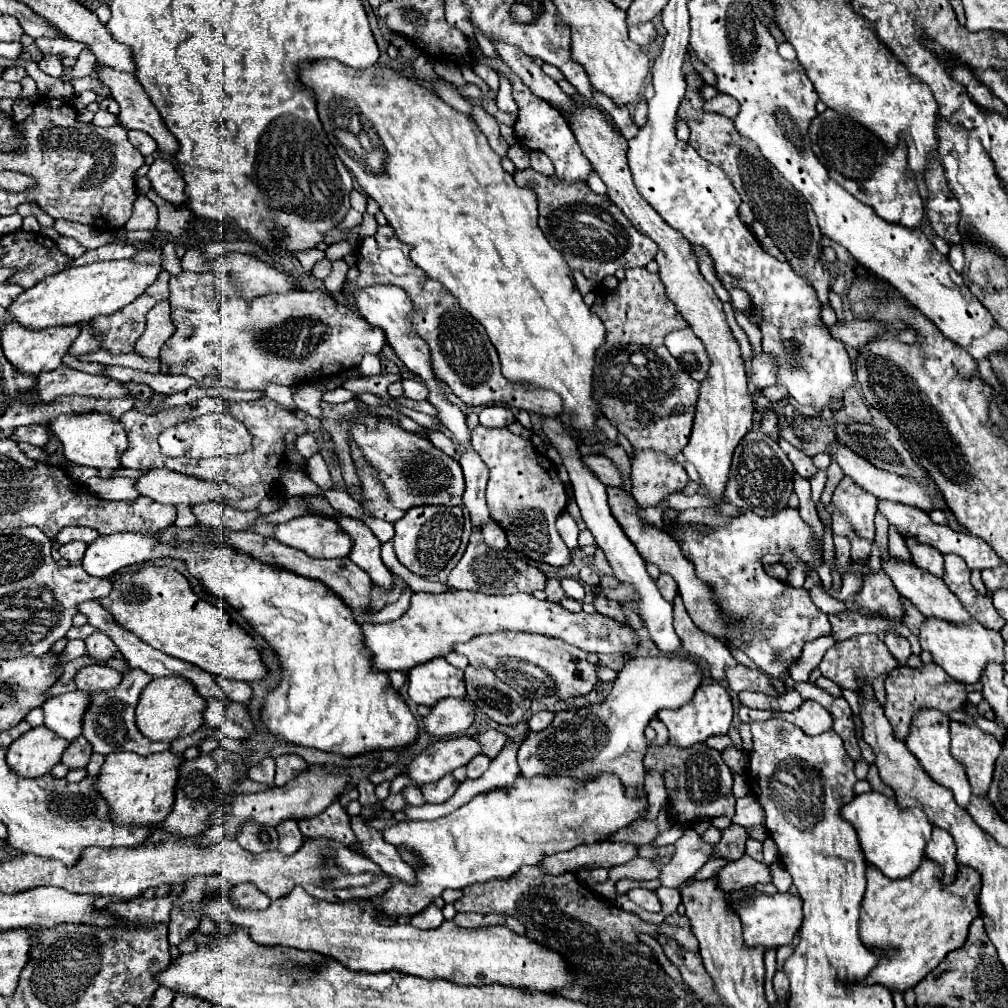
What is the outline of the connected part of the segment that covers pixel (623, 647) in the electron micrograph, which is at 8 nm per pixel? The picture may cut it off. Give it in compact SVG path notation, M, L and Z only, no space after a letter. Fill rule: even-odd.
M446 590L442 594L414 592L410 608L402 618L388 624L362 624L368 650L374 654L374 668L388 670L410 670L416 664L430 662L432 658L446 656L454 650L454 644L468 642L480 634L494 634L500 630L530 632L560 638L584 652L630 654L638 648L636 632L618 620L594 614L572 614L554 602L536 600L530 594L510 596L488 596L482 592L468 590Z

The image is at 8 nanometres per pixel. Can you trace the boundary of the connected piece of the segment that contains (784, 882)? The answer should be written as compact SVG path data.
M780 862L770 864L770 870L772 870L772 884L778 888L778 892L786 892L792 884L790 874L786 874L786 870L780 866Z

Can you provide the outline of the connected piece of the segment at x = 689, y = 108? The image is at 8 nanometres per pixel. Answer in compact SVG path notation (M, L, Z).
M696 72L686 74L686 84L688 84L688 88L686 88L686 96L678 108L678 120L684 120L690 128L688 144L692 148L696 148L696 152L704 160L716 164L730 176L742 202L746 202L752 208L756 220L762 222L762 226L766 228L772 242L788 258L788 264L798 274L806 276L810 280L810 284L816 288L818 300L822 304L826 304L832 276L826 270L826 264L820 260L822 232L816 224L812 206L808 204L808 200L804 200L804 196L800 192L796 192L796 188L792 188L792 184L788 184L780 176L780 172L776 172L776 168L772 168L772 164L768 164L768 160L764 160L764 156L760 154L756 144L752 144L752 140L744 140L744 136L740 136L736 132L732 118L726 118L726 116L720 116L714 112L704 112L704 108L702 108L704 100L700 98L700 86L704 84L704 80Z

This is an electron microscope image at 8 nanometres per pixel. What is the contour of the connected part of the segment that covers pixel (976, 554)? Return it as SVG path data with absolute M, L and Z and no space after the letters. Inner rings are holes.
M880 500L878 502L878 512L884 514L888 518L890 524L898 526L900 534L902 536L914 536L918 542L922 544L928 544L928 546L934 546L936 550L940 550L942 554L956 554L960 558L966 560L968 568L978 568L978 570L984 570L984 568L996 568L1002 564L1002 560L998 558L998 554L990 548L988 542L984 542L982 538L976 538L972 534L962 534L962 532L954 532L950 526L938 526L934 524L928 514L920 508L914 508L914 506L906 506L906 504L898 504L898 502L890 502L890 500Z

